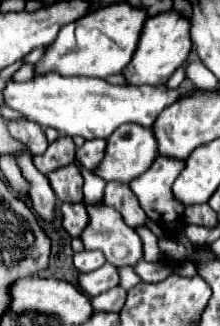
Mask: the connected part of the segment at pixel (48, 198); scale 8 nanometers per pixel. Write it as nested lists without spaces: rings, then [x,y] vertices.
[[[23,152],[23,154],[17,158],[17,164],[19,164],[23,176],[31,182],[31,190],[29,190],[31,208],[35,210],[35,214],[37,214],[45,224],[53,224],[53,222],[55,222],[57,196],[53,194],[47,176],[43,176],[39,170],[35,170],[31,158],[33,158],[33,156],[31,156],[29,152]]]

